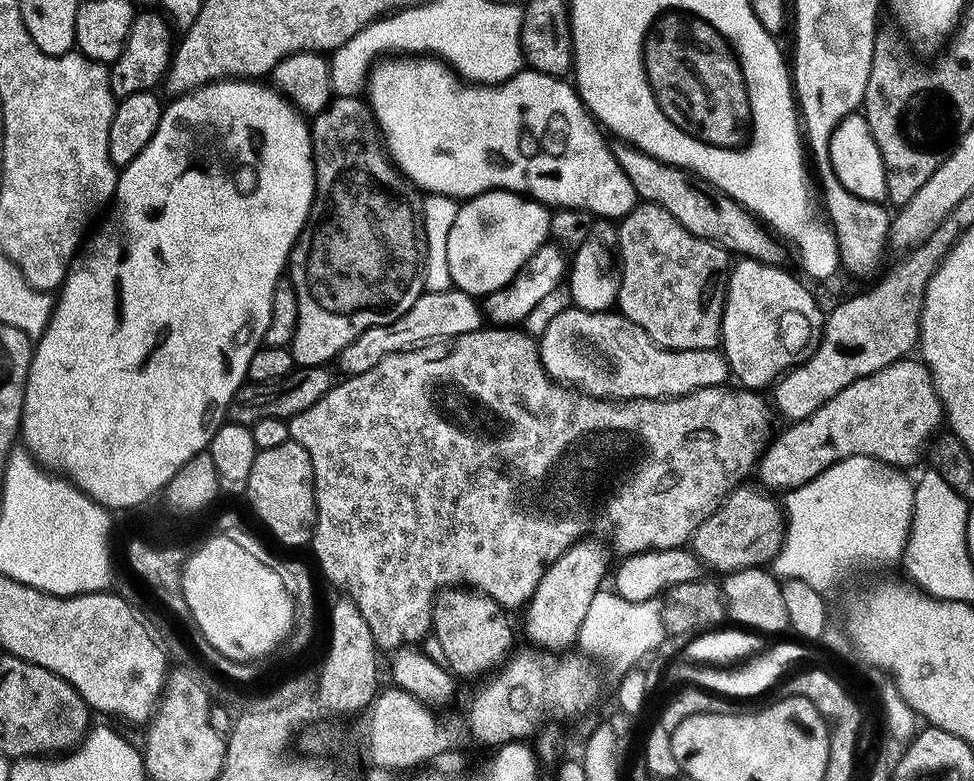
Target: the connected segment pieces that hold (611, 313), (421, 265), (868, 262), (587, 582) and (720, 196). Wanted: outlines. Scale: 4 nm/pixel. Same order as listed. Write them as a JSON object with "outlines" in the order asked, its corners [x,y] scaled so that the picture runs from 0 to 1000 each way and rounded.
{"outlines":[[[[590,392],[580,396],[573,402],[567,412],[561,417],[561,423],[552,431],[554,442],[554,462],[561,474],[561,479],[572,492],[578,492],[584,497],[590,497],[597,503],[605,507],[615,507],[625,512],[680,512],[688,507],[703,507],[705,502],[716,502],[718,497],[738,497],[744,490],[743,485],[748,485],[749,475],[746,462],[743,460],[742,449],[735,446],[725,448],[688,448],[687,446],[677,446],[671,437],[665,431],[663,423],[659,423],[651,412],[647,412],[642,405],[638,405],[636,398],[625,397],[621,399],[603,399]]],[[[345,123],[325,149],[319,150],[318,168],[320,170],[320,206],[324,219],[324,251],[320,255],[320,271],[316,277],[316,283],[312,286],[312,293],[308,297],[304,314],[300,318],[300,324],[296,328],[294,344],[302,366],[302,376],[306,376],[306,417],[302,423],[302,433],[298,442],[300,464],[301,467],[310,471],[340,467],[348,457],[349,451],[355,448],[355,443],[359,443],[359,438],[363,438],[363,433],[368,433],[368,428],[372,428],[384,417],[396,417],[400,412],[413,407],[413,402],[417,402],[417,397],[421,397],[421,392],[425,392],[425,387],[429,387],[429,382],[436,373],[436,316],[435,301],[432,297],[434,275],[428,257],[427,261],[423,257],[424,242],[419,232],[408,220],[407,211],[398,202],[397,193],[387,169],[386,155],[382,152],[381,138],[370,123]]],[[[855,218],[850,225],[840,225],[840,236],[844,239],[848,279],[855,291],[858,310],[861,315],[862,337],[867,346],[877,351],[889,351],[901,338],[907,323],[910,323],[915,275],[913,268],[902,257],[881,254],[869,243],[860,233]]],[[[601,689],[585,699],[585,704],[581,704],[581,709],[577,709],[573,720],[566,722],[561,735],[556,735],[537,785],[538,809],[542,813],[543,826],[564,836],[575,837],[594,821],[598,795],[606,782],[606,771],[610,771],[610,766],[618,757],[619,748],[616,746],[619,745],[620,736],[624,738],[626,732],[625,703],[620,703],[614,693],[608,690],[612,689]]],[[[629,183],[628,196],[630,202],[634,202],[634,213],[639,213],[643,228],[647,228],[647,234],[650,236],[654,252],[660,260],[680,264],[680,269],[684,269],[684,274],[692,274],[692,279],[696,279],[696,284],[700,284],[700,289],[704,289],[704,294],[708,294],[708,300],[713,300],[717,305],[725,305],[737,314],[738,318],[744,318],[749,325],[755,325],[760,330],[768,329],[781,333],[783,338],[796,338],[798,341],[806,337],[806,314],[767,266],[763,266],[758,257],[749,254],[744,246],[738,246],[736,241],[732,241],[727,232],[720,230],[718,225],[710,224],[709,220],[705,220],[702,215],[694,215],[690,210],[680,207],[676,202],[655,192],[650,184]]]]}

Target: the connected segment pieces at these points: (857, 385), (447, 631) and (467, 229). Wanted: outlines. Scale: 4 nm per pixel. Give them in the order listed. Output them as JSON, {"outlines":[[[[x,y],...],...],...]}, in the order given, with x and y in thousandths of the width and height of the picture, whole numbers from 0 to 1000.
{"outlines":[[[[936,460],[923,461],[897,479],[889,479],[889,484],[881,484],[881,489],[873,489],[869,499],[856,504],[856,510],[836,525],[836,530],[832,530],[826,538],[810,542],[809,549],[785,572],[778,590],[778,609],[780,604],[780,615],[785,620],[783,624],[801,625],[800,627],[818,625],[844,607],[844,602],[848,602],[852,595],[874,584],[892,584],[906,594],[925,602],[932,602],[935,594],[943,593],[949,572],[952,569],[954,572],[955,565],[966,552],[971,534],[967,515],[959,499],[952,466],[948,460]]],[[[465,750],[457,753],[448,761],[448,770],[444,777],[443,813],[455,828],[461,848],[460,858],[473,872],[489,871],[508,862],[528,835],[526,827],[526,799],[522,795],[523,785],[507,771],[502,763],[497,763],[484,753]]],[[[496,246],[472,261],[462,293],[459,311],[459,334],[462,338],[462,356],[471,373],[480,378],[496,382],[501,375],[520,366],[536,346],[536,341],[549,325],[556,314],[564,311],[565,279],[567,271],[550,256],[534,251],[530,246]]]]}

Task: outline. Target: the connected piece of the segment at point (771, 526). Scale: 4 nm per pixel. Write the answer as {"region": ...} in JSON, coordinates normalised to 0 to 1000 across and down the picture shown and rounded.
{"region":[[[763,620],[752,629],[742,644],[718,671],[708,693],[711,709],[724,726],[733,727],[739,731],[739,735],[792,721],[805,693],[807,667],[802,644],[798,639],[795,641],[786,638],[783,629],[780,631],[769,622]]]}

